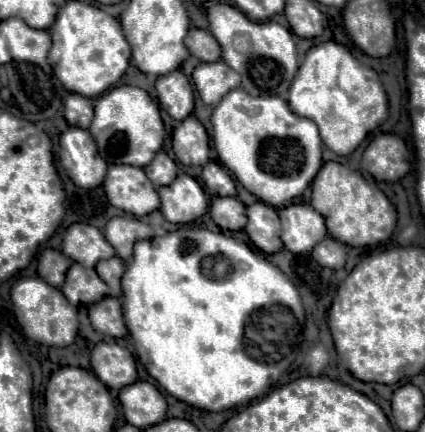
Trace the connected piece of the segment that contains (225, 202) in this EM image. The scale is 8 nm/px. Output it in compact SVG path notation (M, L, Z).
M213 198L211 202L211 218L221 230L243 230L247 224L245 204L239 198Z

